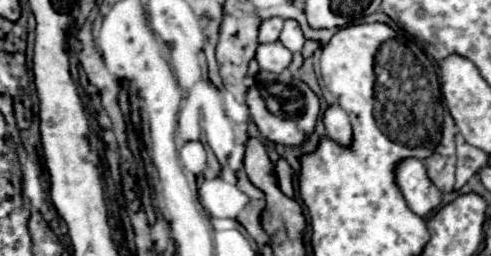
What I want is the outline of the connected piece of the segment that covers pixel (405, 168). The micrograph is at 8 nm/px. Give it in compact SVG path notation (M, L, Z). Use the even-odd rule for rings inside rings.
M420 159L402 161L396 167L396 181L408 207L420 217L430 215L442 201L440 189L430 181Z

